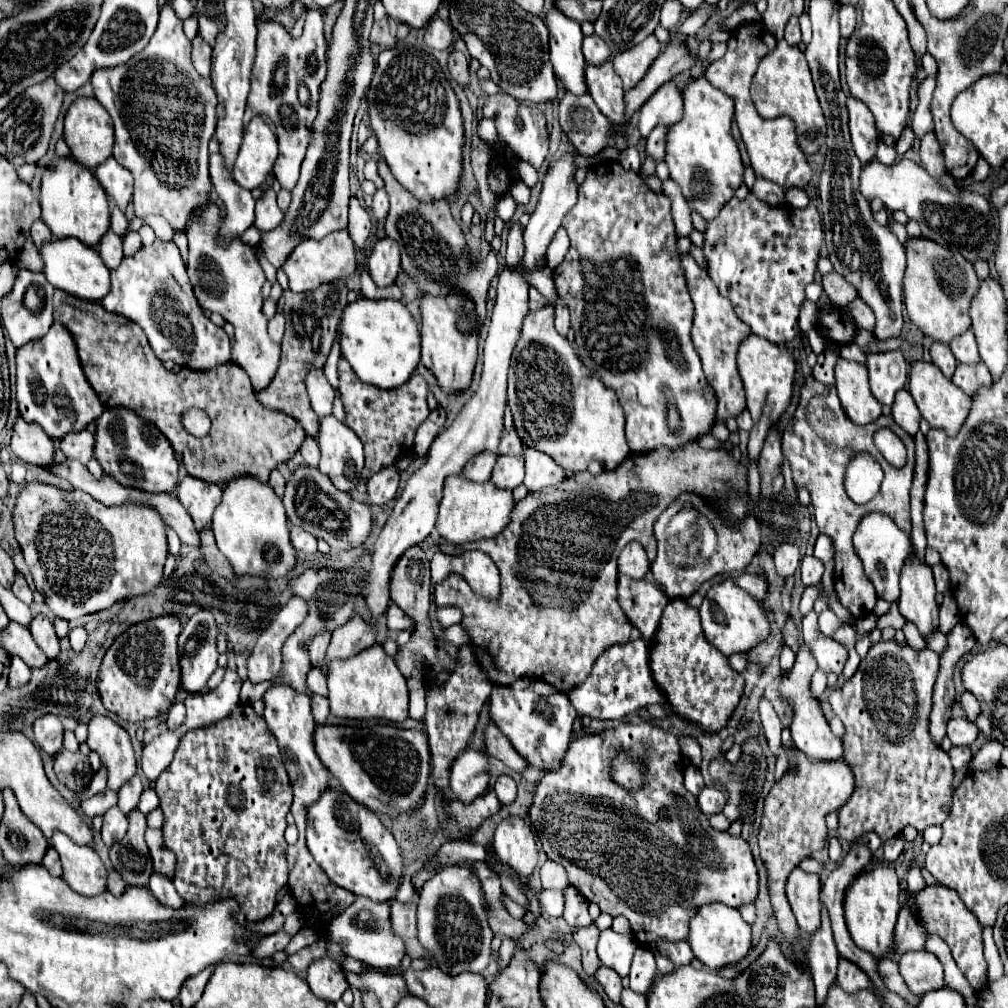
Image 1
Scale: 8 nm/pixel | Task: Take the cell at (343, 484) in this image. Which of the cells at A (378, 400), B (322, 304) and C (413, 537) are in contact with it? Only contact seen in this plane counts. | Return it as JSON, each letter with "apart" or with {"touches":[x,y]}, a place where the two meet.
{"A":{"touches":[362,446]},"B":{"touches":[318,428]},"C":"apart"}

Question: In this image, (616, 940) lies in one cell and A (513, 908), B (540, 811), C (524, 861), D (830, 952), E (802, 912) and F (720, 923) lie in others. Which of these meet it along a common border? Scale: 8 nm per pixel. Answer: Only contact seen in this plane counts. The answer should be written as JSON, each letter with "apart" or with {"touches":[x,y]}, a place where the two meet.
{"A":"apart","B":{"touches":[635,939]},"C":"apart","D":"apart","E":"apart","F":"apart"}

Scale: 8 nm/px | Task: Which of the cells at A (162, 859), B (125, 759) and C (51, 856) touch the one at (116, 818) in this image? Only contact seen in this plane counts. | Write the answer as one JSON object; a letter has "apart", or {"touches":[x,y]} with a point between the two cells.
{"A":"apart","B":"apart","C":"apart"}

